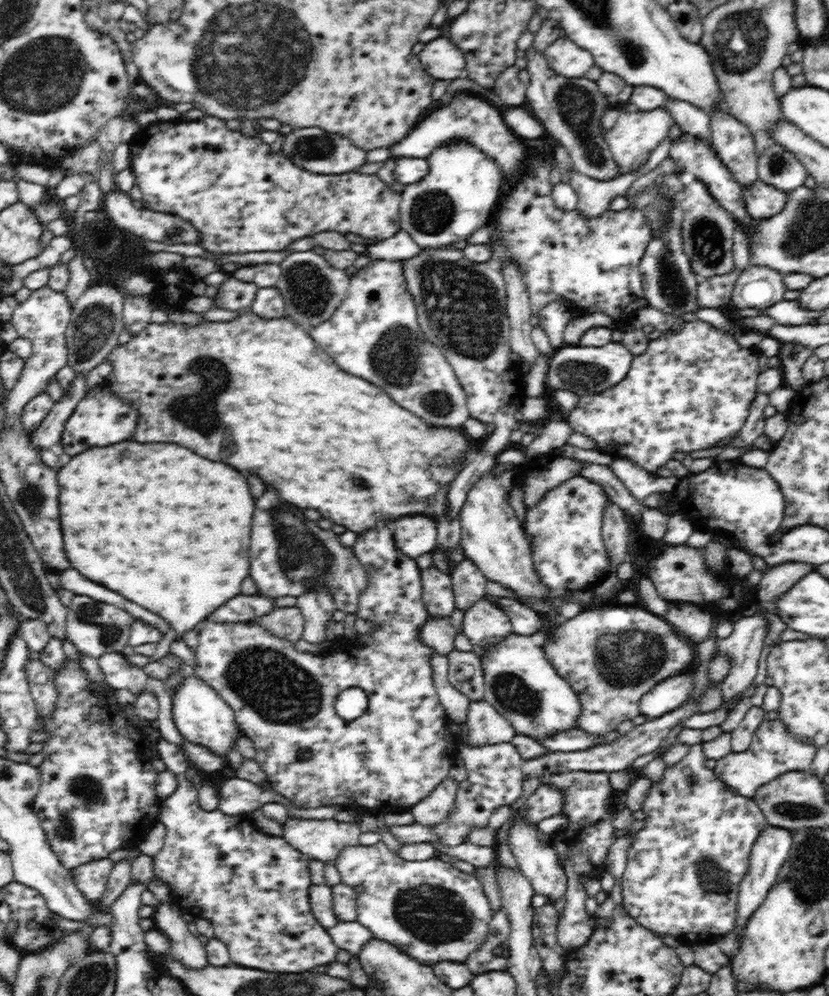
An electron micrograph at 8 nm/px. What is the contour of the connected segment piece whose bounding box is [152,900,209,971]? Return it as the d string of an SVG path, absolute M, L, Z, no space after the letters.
M172 900L168 905L156 906L153 921L155 928L170 940L170 957L186 966L186 969L200 971L209 962L205 944L190 933L189 924L183 920L183 910Z

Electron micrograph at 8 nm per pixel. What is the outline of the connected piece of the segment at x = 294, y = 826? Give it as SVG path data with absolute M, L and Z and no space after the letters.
M289 816L282 825L283 838L286 842L305 854L312 860L322 860L324 864L338 861L337 856L345 846L356 846L359 844L360 827L358 823L338 822L334 819L316 819L316 818L296 818Z

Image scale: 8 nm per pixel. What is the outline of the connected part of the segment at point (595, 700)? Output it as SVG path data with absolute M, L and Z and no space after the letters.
M609 604L595 608L587 608L582 610L579 615L572 619L562 620L553 632L553 637L550 637L546 642L541 643L543 650L548 654L552 666L558 671L558 674L565 678L570 684L571 689L576 693L577 699L582 705L582 712L580 712L580 718L577 719L577 727L582 729L588 734L594 736L603 736L617 730L618 724L624 722L624 720L631 720L640 715L640 699L659 682L662 682L665 678L676 676L682 672L685 672L688 664L694 660L696 656L695 647L696 645L690 644L687 638L684 638L677 630L673 629L673 626L664 619L664 617L658 617L645 608L641 608L640 605L620 605L620 604Z

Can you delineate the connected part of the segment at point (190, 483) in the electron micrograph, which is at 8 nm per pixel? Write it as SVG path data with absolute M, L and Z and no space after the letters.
M120 442L112 446L90 448L86 450L84 454L78 454L78 456L74 456L72 460L69 458L63 462L68 462L68 464L66 464L64 468L60 468L59 466L56 469L58 470L58 484L60 484L60 524L62 524L64 548L66 548L66 556L68 556L68 560L70 560L70 566L72 566L72 568L76 568L82 576L86 576L86 578L88 578L88 580L92 580L92 582L98 582L98 584L106 586L108 590L114 590L114 592L122 594L124 598L128 598L128 600L132 600L132 602L136 602L136 604L144 606L146 610L161 616L171 624L171 628L174 628L177 632L178 638L184 636L186 632L190 632L198 622L202 622L202 620L206 619L211 612L214 612L216 608L218 608L218 606L222 606L224 602L228 602L230 598L234 598L234 596L238 596L238 594L240 594L242 578L246 578L246 576L248 576L248 568L250 568L248 548L250 548L250 528L252 528L252 514L254 514L254 498L250 496L248 482L244 480L244 476L242 476L240 472L236 472L234 468L230 468L230 466L226 466L226 464L222 464L222 462L210 462L210 460L206 460L206 458L202 458L202 456L198 456L198 454L194 454L194 452L190 452L188 448L174 446L174 444L138 444L138 442Z

